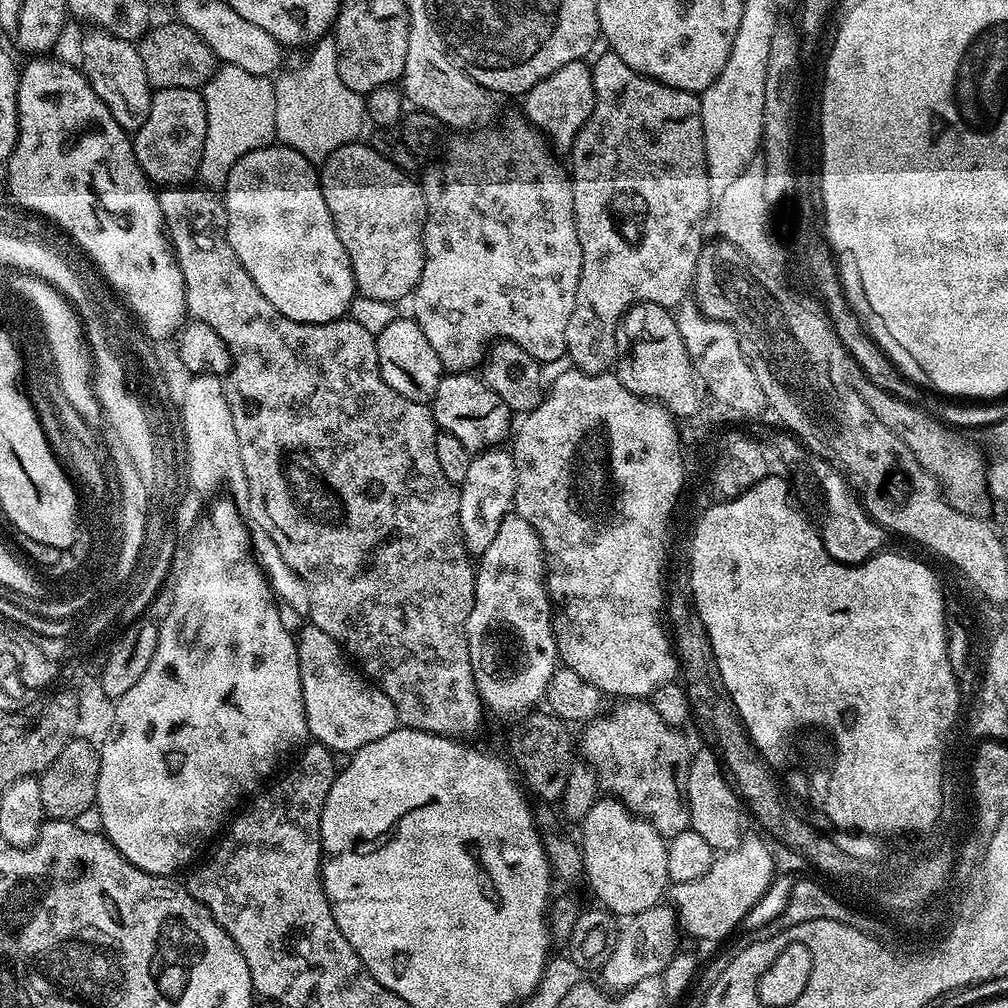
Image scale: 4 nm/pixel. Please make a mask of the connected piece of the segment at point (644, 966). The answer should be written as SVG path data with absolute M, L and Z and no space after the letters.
M661 902L655 904L650 910L642 910L642 914L631 917L625 924L628 925L625 928L623 925L619 929L610 958L598 972L603 987L612 994L619 994L633 988L635 984L642 982L642 978L659 976L670 962L670 958L678 951L676 945L678 921L675 911L667 903Z

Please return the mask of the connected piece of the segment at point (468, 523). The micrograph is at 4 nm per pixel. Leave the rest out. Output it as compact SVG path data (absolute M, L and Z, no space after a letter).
M492 446L483 452L475 453L470 462L470 470L458 486L458 491L458 518L464 545L469 556L479 558L490 547L490 542L494 542L494 538L500 533L502 522L514 508L516 461L512 459L511 451L500 446Z

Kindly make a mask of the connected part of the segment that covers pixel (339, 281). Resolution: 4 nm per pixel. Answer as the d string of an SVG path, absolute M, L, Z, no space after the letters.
M288 147L259 148L234 162L230 178L222 189L222 199L228 215L230 246L234 254L238 254L238 262L246 266L246 274L254 278L254 286L262 290L274 310L294 322L311 324L343 320L349 315L348 307L358 296L354 270L346 246L342 246L342 238L338 238L338 230L334 230L330 210L326 210L315 163Z

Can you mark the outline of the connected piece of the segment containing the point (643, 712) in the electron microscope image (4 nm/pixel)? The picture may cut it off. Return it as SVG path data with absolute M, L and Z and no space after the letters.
M624 698L609 716L600 714L587 725L588 728L578 736L578 752L583 763L596 772L600 779L601 789L609 797L620 800L636 816L640 816L658 834L671 838L689 831L688 823L688 791L686 790L686 774L692 761L693 745L688 745L685 734L679 728L671 728L662 718L658 718L658 710L644 698Z

